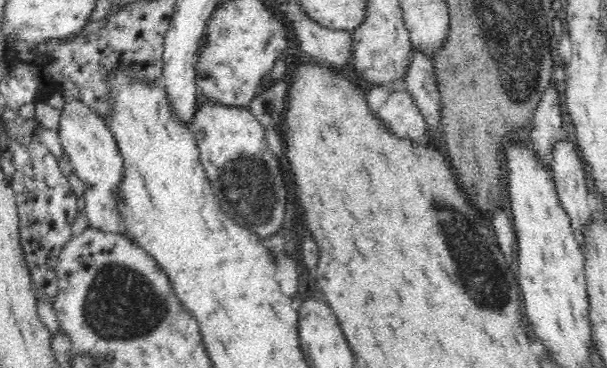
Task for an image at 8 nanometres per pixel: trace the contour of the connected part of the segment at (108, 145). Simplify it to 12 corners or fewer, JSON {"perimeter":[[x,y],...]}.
{"perimeter":[[80,100],[57,130],[73,172],[112,195],[124,159],[106,120]]}

